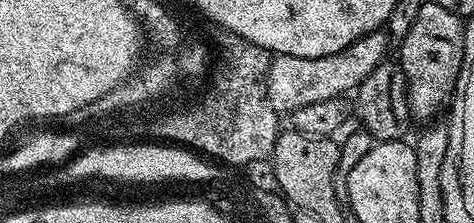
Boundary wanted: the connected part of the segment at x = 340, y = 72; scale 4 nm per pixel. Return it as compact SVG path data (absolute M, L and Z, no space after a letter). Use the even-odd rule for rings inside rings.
M377 29L358 38L352 46L346 46L341 52L333 52L324 58L276 54L272 57L267 73L266 96L281 112L292 112L318 101L350 95L358 91L369 72L373 72L373 68L380 66L388 57L387 44L389 45L388 35L382 29Z

